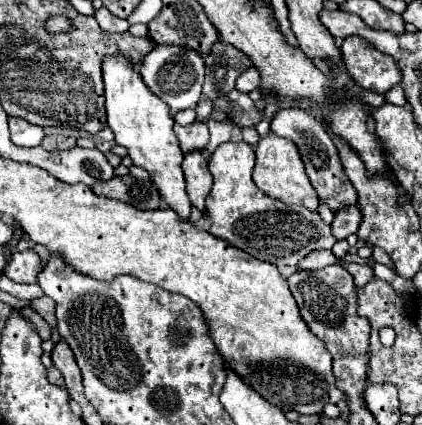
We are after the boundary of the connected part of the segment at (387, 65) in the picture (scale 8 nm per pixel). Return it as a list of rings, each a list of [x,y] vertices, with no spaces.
[[[358,36],[346,38],[340,52],[348,74],[364,90],[386,94],[390,88],[402,82],[396,60],[364,44]]]

